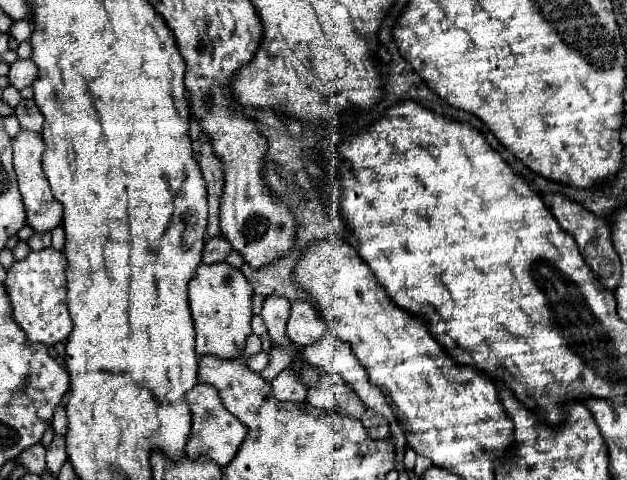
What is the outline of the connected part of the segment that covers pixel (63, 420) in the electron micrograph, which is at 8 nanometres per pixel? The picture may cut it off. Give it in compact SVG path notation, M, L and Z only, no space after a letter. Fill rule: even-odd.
M60 403L54 411L54 416L52 419L52 427L54 427L54 433L56 435L65 435L67 432L68 422L65 406Z

